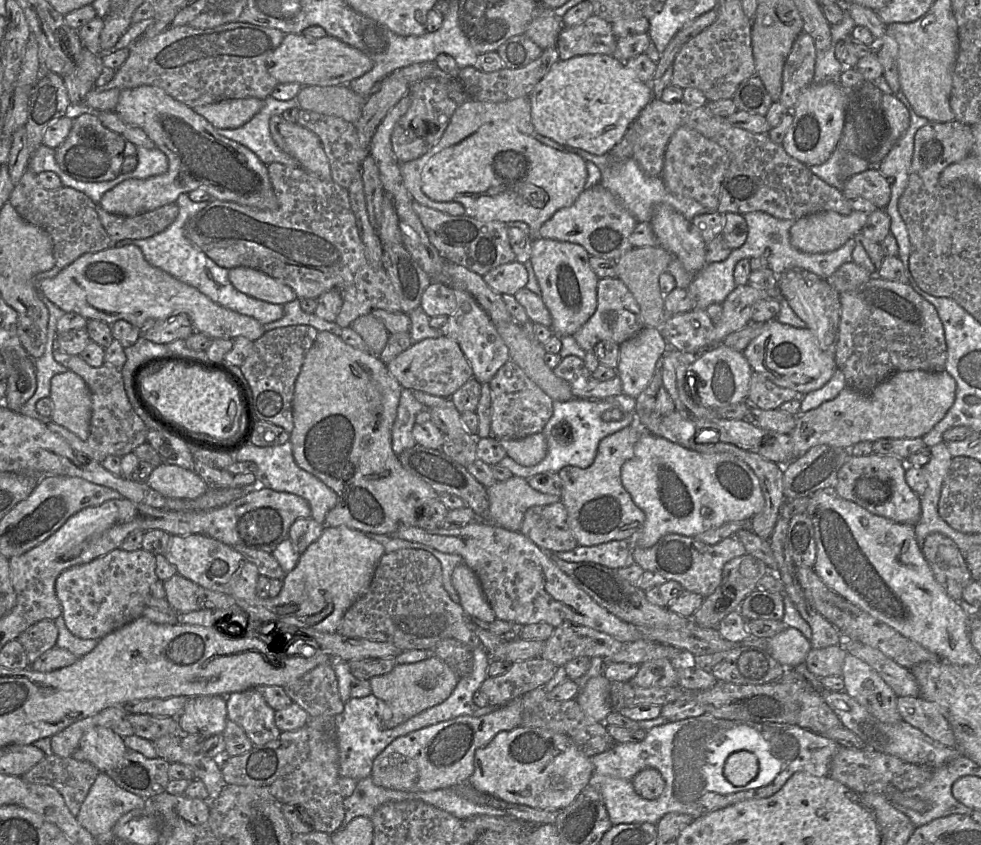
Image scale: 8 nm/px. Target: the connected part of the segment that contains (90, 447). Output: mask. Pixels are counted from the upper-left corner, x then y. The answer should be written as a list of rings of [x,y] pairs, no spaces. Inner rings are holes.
[[[75,312],[65,313],[56,324],[53,356],[58,363],[65,366],[69,371],[82,377],[90,389],[92,413],[89,436],[86,440],[82,440],[65,427],[54,422],[48,423],[47,426],[49,430],[63,437],[74,450],[101,463],[109,455],[122,457],[133,452],[135,448],[146,442],[149,429],[137,415],[129,401],[120,370],[106,362],[100,367],[92,367],[80,355],[69,355],[60,350],[57,334],[85,328],[87,323],[88,319]]]

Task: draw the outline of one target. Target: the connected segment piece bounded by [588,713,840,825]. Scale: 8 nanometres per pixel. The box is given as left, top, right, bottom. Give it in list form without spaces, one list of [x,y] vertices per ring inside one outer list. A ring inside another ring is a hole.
[[[705,713],[698,717],[653,727],[647,731],[645,738],[640,742],[616,744],[611,749],[590,757],[594,774],[588,786],[601,794],[612,825],[645,822],[656,825],[665,814],[671,812],[687,814],[695,819],[740,801],[767,798],[779,791],[786,781],[799,771],[814,776],[829,775],[830,762],[839,747],[840,744],[836,741],[800,727],[798,724],[733,721]],[[739,750],[754,753],[759,763],[757,776],[744,786],[735,786],[724,776],[726,759]],[[647,768],[658,770],[665,781],[663,792],[654,800],[640,797],[632,785],[634,776]]]

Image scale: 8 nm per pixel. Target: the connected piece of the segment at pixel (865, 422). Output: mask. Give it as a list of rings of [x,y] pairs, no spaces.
[[[945,370],[899,371],[869,393],[846,386],[834,399],[803,414],[794,415],[796,425],[789,435],[796,458],[821,444],[849,450],[857,443],[883,438],[922,438],[945,416],[954,403],[955,394],[956,382]]]

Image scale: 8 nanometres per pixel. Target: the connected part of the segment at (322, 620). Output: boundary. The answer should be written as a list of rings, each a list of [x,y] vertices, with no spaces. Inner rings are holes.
[[[345,525],[327,526],[321,536],[300,554],[296,567],[285,574],[279,594],[266,598],[256,594],[260,576],[257,566],[233,547],[214,538],[199,534],[171,535],[164,555],[178,574],[198,586],[232,596],[235,604],[253,620],[286,622],[333,633],[346,611],[368,591],[384,553],[384,546],[362,531]]]

